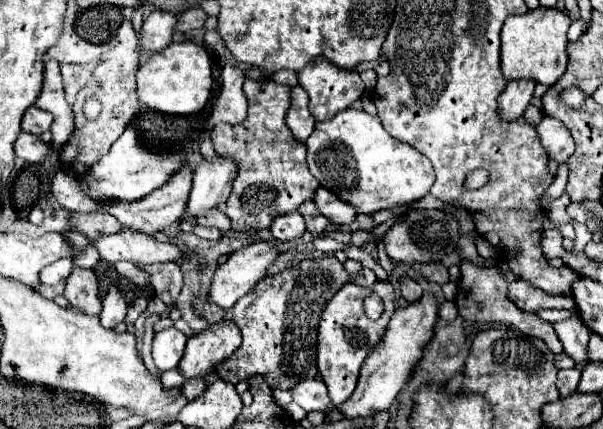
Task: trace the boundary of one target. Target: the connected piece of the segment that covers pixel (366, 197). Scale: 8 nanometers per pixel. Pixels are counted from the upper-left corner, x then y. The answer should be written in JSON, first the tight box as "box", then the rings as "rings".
{"box":[307,107,435,215],"rings":[[[349,107],[339,111],[333,119],[321,123],[325,125],[317,125],[313,135],[319,133],[325,137],[325,149],[319,151],[317,145],[311,143],[315,139],[313,135],[307,139],[309,171],[325,189],[335,193],[341,201],[353,205],[357,213],[371,215],[381,209],[401,207],[429,193],[435,181],[431,161],[415,147],[399,143],[391,137],[377,115]]]}

